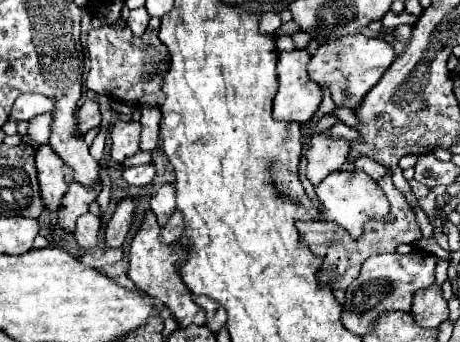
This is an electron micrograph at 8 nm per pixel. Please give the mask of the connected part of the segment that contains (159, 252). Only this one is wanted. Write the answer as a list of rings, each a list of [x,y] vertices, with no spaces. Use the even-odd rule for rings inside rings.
[[[151,210],[145,212],[145,218],[135,232],[129,248],[129,278],[137,288],[161,300],[161,304],[165,304],[177,318],[179,326],[205,324],[203,308],[193,302],[191,292],[187,292],[187,286],[183,284],[183,280],[179,280],[179,272],[175,272],[175,256],[183,256],[183,248],[179,248],[179,244],[163,244],[159,240],[159,224],[155,220],[155,214]]]

